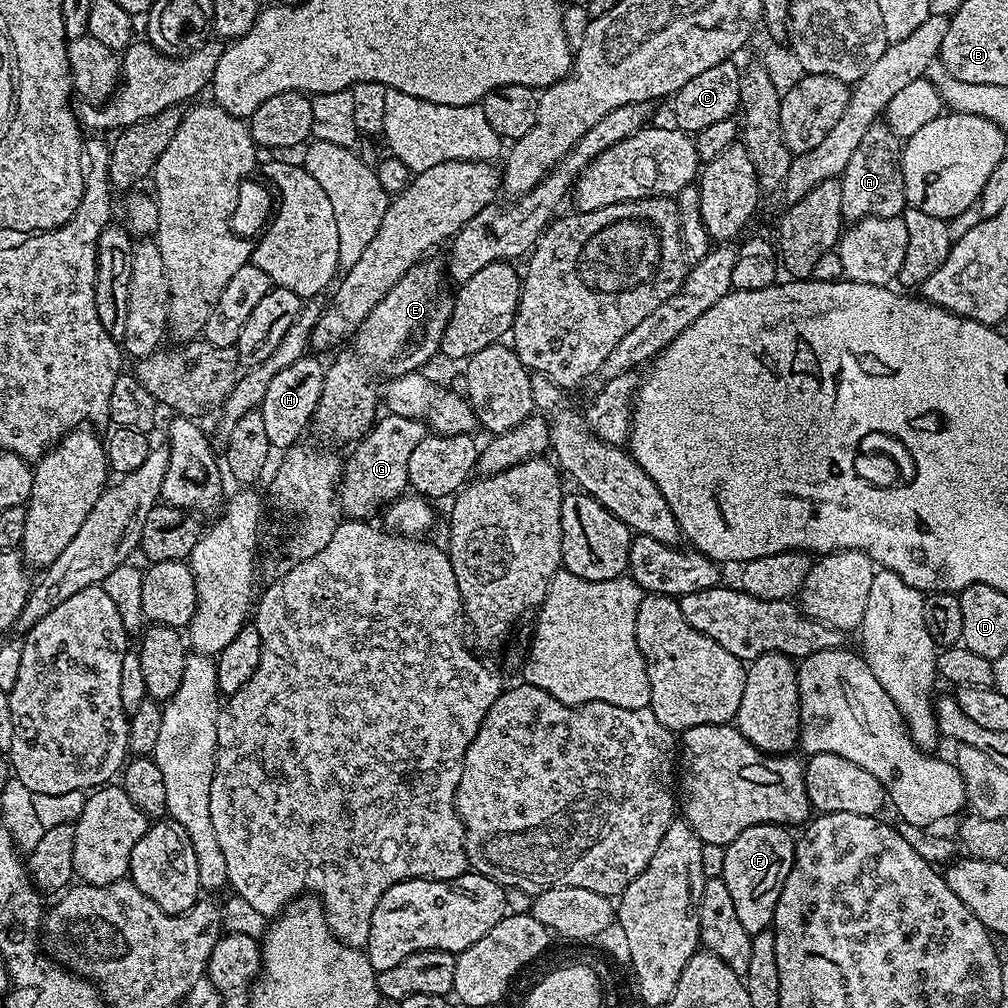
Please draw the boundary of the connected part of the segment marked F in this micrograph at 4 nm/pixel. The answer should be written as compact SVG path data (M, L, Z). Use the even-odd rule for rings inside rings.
M755 824L726 846L726 866L722 879L730 889L734 911L750 935L772 928L778 898L784 889L786 874L796 857L796 840L787 827L778 824Z

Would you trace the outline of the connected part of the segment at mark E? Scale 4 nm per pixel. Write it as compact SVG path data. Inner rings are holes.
M427 260L415 264L407 274L398 278L398 282L384 295L382 302L378 302L378 306L374 306L374 310L370 310L370 314L366 314L364 321L356 328L350 340L352 349L349 352L338 353L336 361L325 367L322 394L318 398L318 407L314 417L314 428L317 428L322 435L333 436L340 444L346 443L347 440L359 441L376 423L378 419L376 404L378 408L382 400L378 388L372 385L372 376L391 378L421 371L425 367L423 364L432 355L440 352L442 334L446 330L452 313L454 296L450 288L448 292L447 286L444 285L446 272L441 261L439 264L436 260Z

